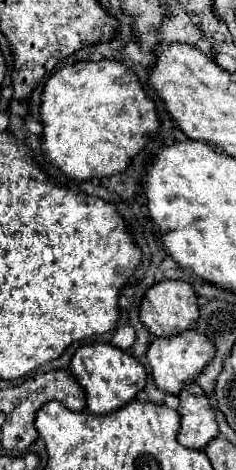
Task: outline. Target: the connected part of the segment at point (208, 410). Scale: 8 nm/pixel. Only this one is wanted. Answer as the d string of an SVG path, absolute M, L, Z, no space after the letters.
M183 388L179 400L177 412L181 414L181 430L177 440L187 448L203 450L219 434L215 410L203 392L193 394L191 388Z

